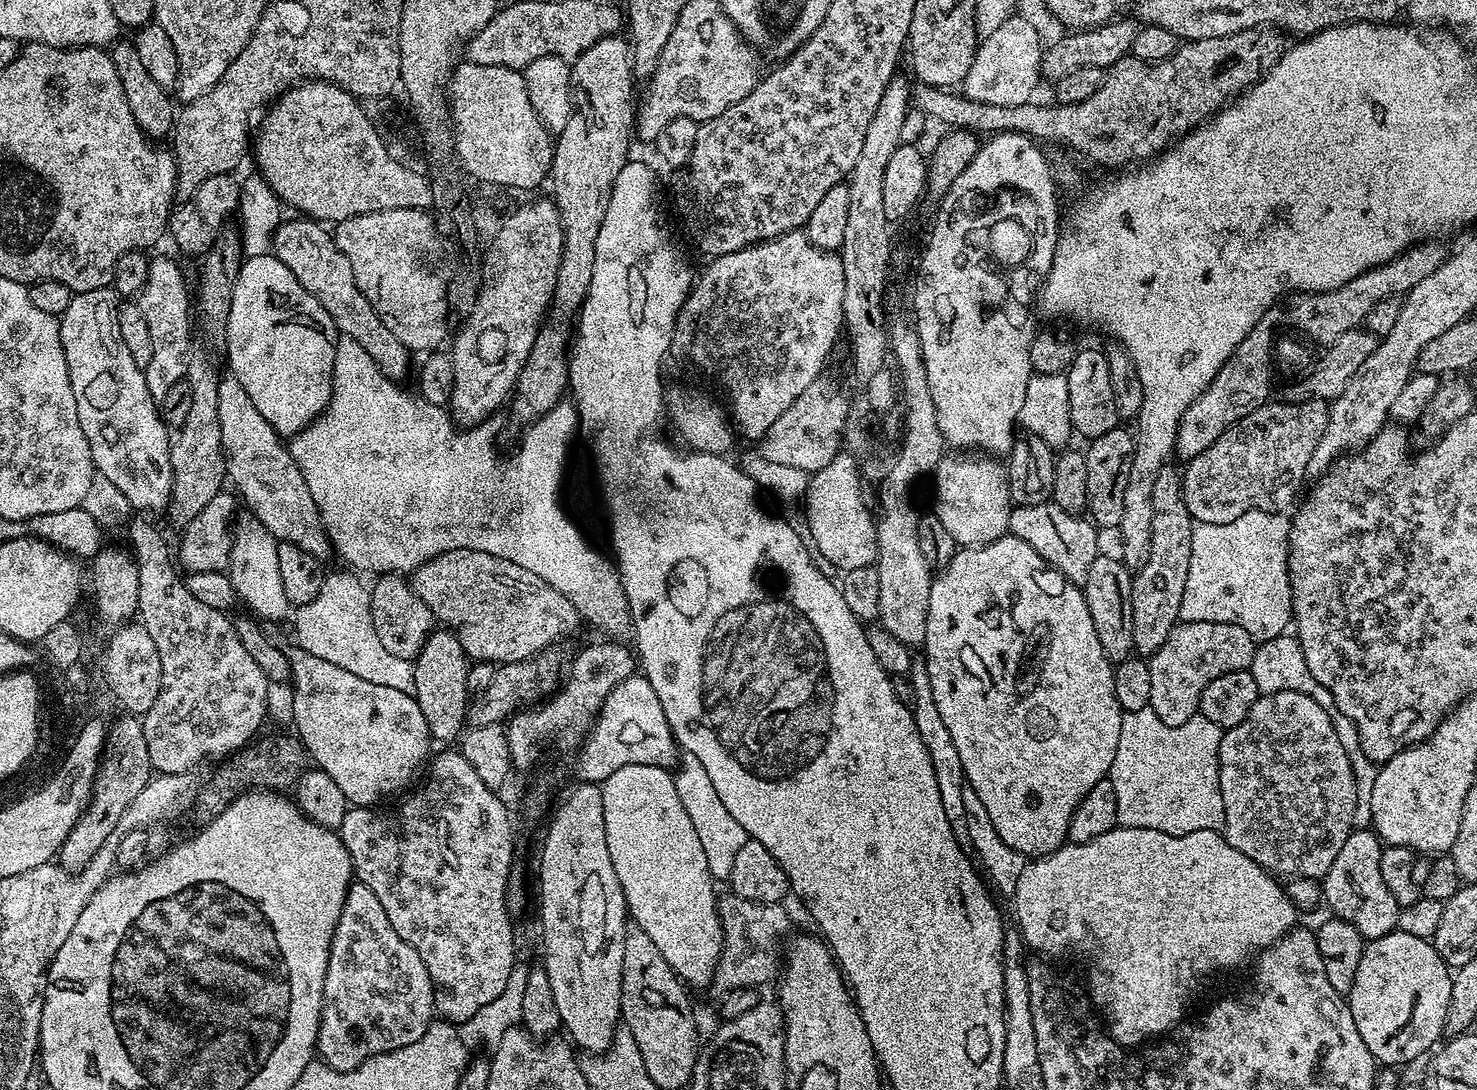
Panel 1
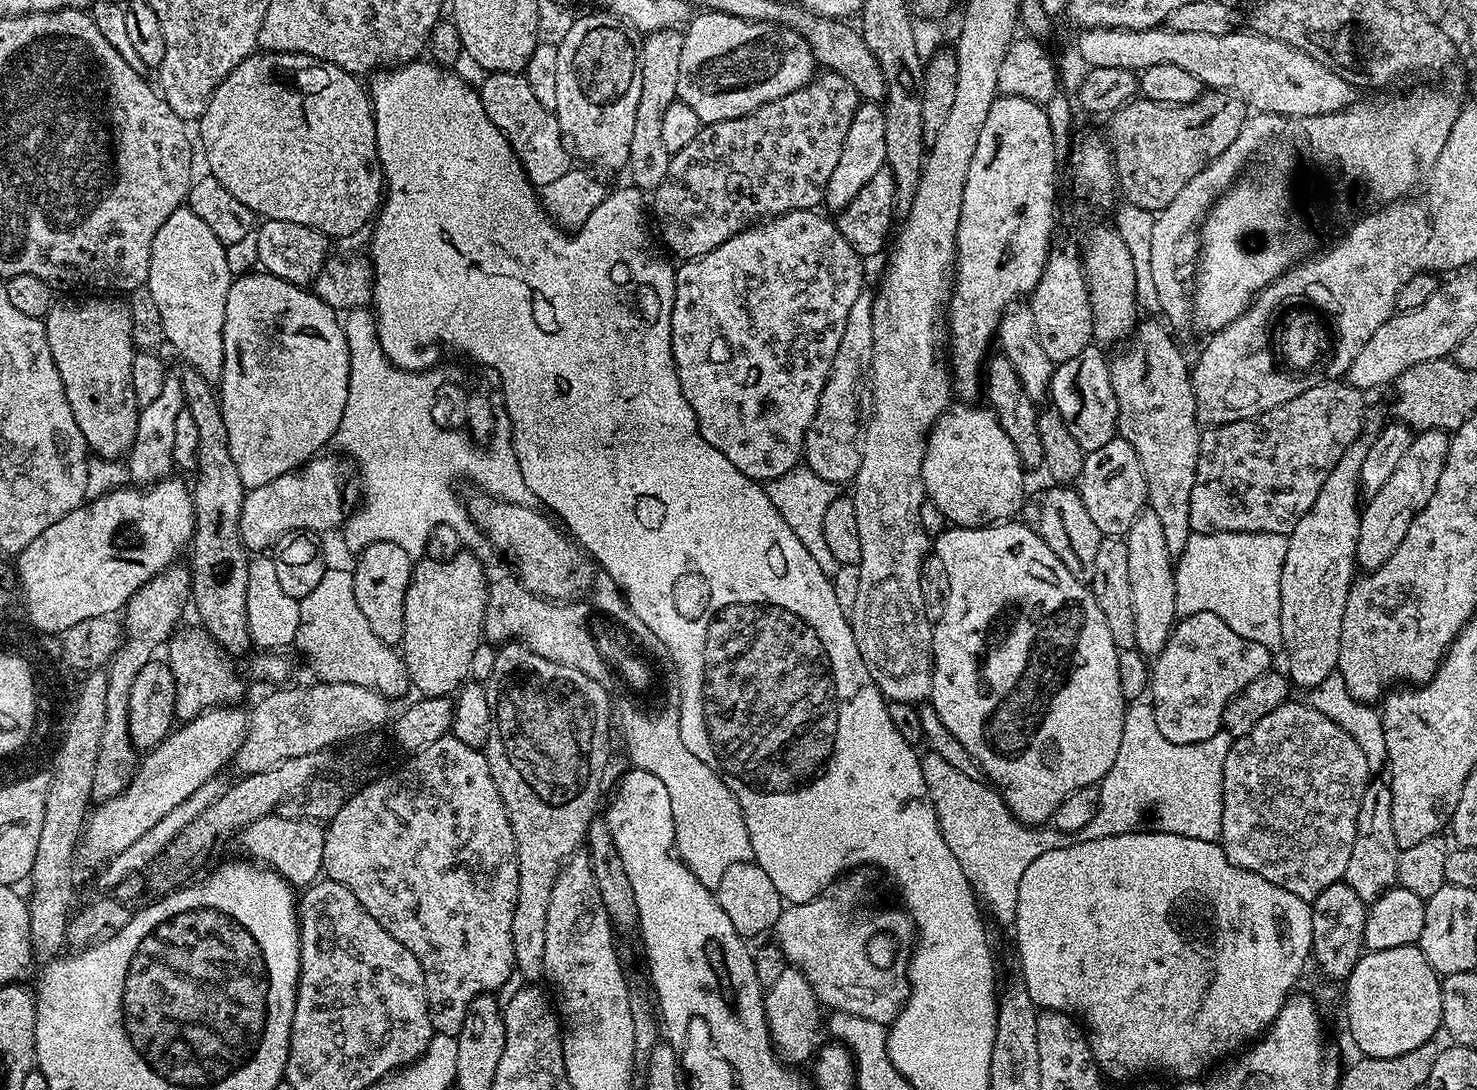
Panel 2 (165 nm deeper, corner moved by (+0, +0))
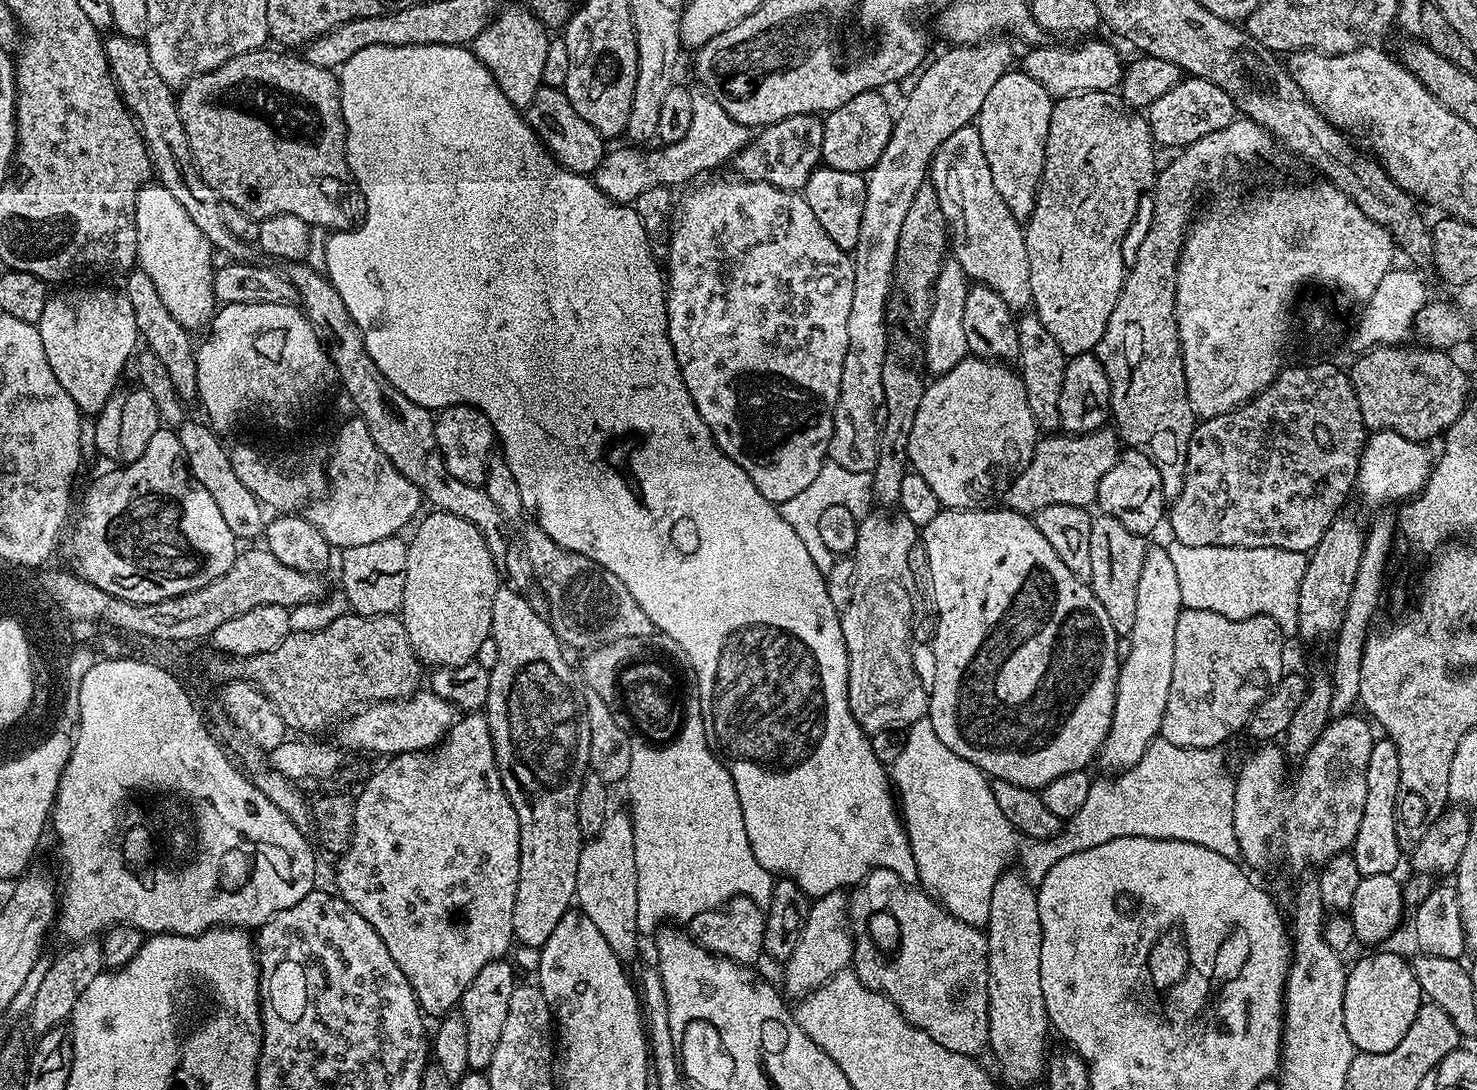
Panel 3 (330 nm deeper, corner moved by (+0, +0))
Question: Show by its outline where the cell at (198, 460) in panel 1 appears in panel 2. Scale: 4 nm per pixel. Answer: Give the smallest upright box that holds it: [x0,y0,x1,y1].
[93,562,192,802]

